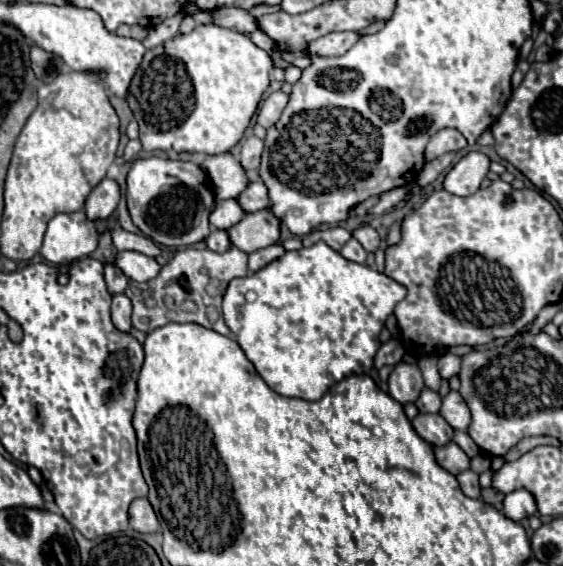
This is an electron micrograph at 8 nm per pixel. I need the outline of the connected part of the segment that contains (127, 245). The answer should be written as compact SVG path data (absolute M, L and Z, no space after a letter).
M123 229L113 231L113 245L119 251L139 251L139 253L145 253L149 257L161 257L163 255L163 247L157 245L155 241L151 241L149 237L135 235L135 233L129 233Z

